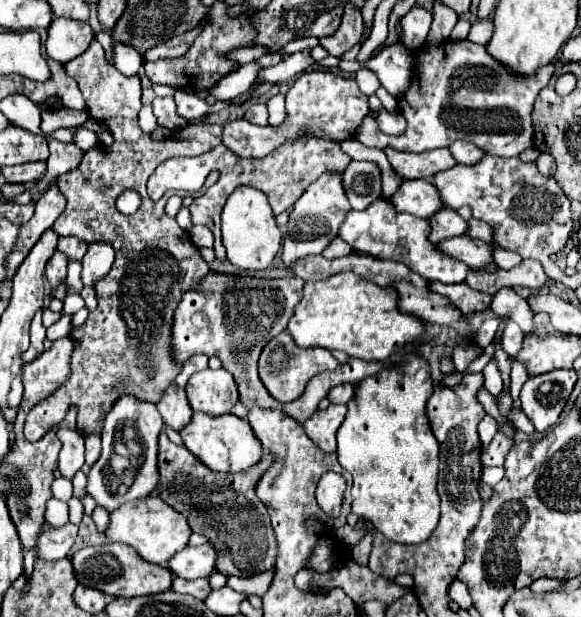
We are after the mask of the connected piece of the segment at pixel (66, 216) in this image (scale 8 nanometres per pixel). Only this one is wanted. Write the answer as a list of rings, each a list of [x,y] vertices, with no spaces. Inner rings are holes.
[[[92,42],[82,56],[70,60],[66,74],[78,82],[90,116],[106,122],[114,142],[108,148],[92,148],[76,170],[56,180],[68,206],[54,222],[54,230],[60,236],[80,236],[86,244],[108,242],[116,250],[116,262],[110,276],[96,284],[98,308],[70,334],[74,342],[70,376],[56,392],[40,400],[26,418],[24,436],[28,440],[40,440],[54,424],[64,420],[72,404],[78,406],[76,432],[84,438],[102,434],[106,414],[124,394],[158,404],[166,388],[182,372],[182,364],[174,360],[172,350],[174,310],[182,292],[196,288],[210,272],[210,266],[190,242],[190,234],[164,214],[164,204],[170,196],[152,202],[146,194],[146,180],[168,158],[196,156],[216,148],[222,140],[222,128],[188,124],[182,132],[170,132],[166,140],[154,142],[138,128],[138,112],[142,108],[140,78],[120,74],[106,60],[106,52],[98,42]],[[120,188],[136,188],[142,194],[138,212],[130,216],[116,212],[114,200]]]

